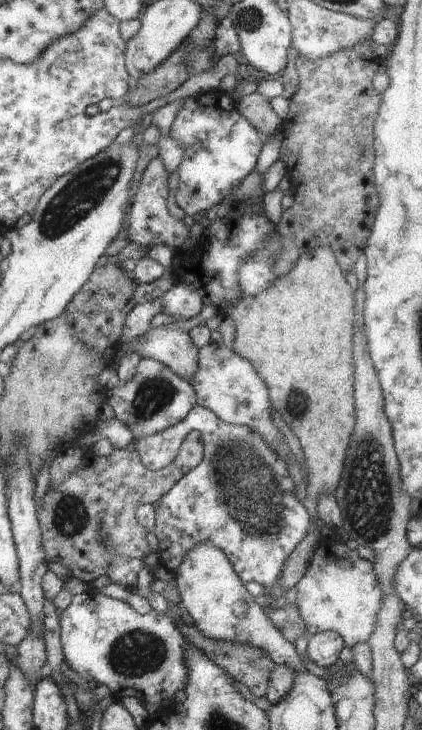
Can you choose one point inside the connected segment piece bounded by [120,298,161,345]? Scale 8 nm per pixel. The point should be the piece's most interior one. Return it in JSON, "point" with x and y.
{"point":[137,324]}

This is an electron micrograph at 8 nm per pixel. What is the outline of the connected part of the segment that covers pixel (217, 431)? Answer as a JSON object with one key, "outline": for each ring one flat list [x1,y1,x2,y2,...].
{"outline":[[198,404,190,410,182,422,162,432,136,439,131,447,138,453,145,467,148,466,150,470,161,469,168,466,178,456,182,441,187,434,194,431,201,434,202,462,189,470,156,504,153,531,158,539,156,553,160,565,175,576,186,552,203,542,210,542,227,556,242,582,254,581,264,585,268,591,273,590,281,574,282,564,287,559,284,548,278,542,277,530,288,530,290,538,287,540,290,543,300,542,298,538,302,538,302,534,310,530,313,524,307,508,294,493,294,482,288,473,287,464,266,446,258,433,252,432,248,427,225,423,211,410]]}

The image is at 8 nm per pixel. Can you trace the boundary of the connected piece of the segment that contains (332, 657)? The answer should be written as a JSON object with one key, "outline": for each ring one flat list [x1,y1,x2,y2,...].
{"outline":[[337,632,316,633,307,640,309,659,327,669,339,662,339,654,344,645,344,639]]}

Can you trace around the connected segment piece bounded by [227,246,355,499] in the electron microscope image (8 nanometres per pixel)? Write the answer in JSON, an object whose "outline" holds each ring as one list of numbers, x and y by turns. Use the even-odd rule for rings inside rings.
{"outline":[[329,246,301,254,294,266,259,295,240,298,227,315,236,326,232,350,250,361,269,390,271,405,292,428,306,458,310,498,331,498,337,489,354,420,353,290]]}

